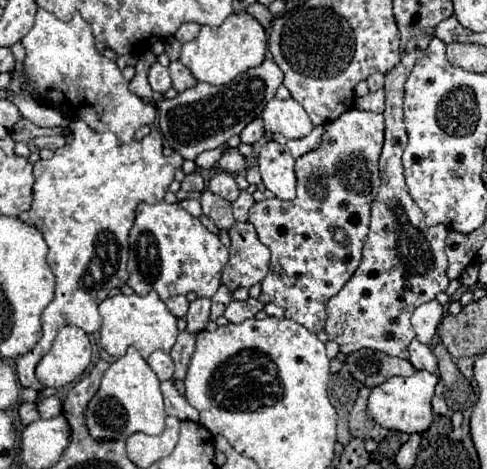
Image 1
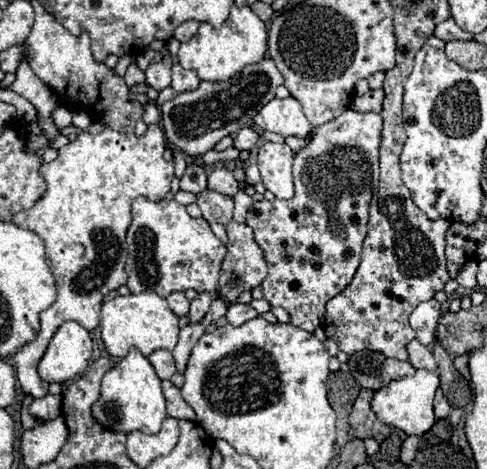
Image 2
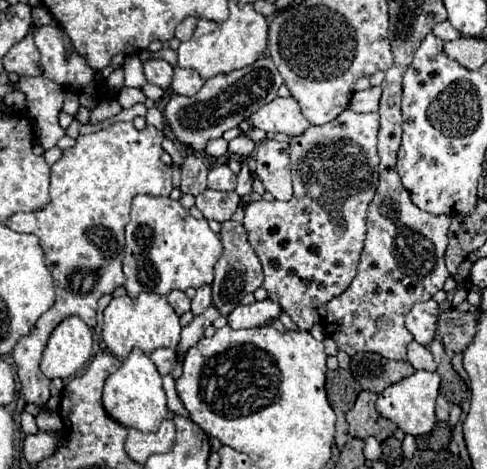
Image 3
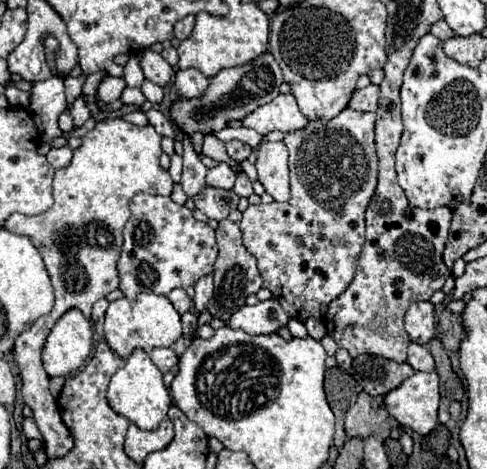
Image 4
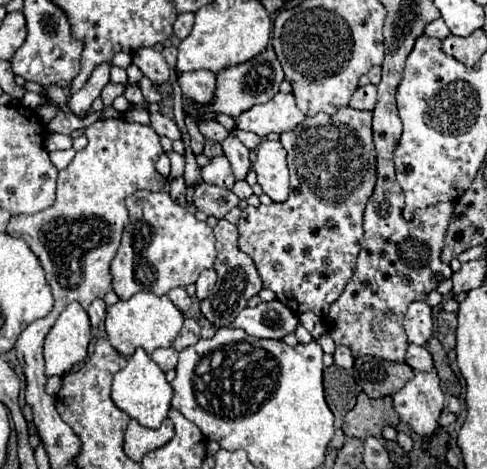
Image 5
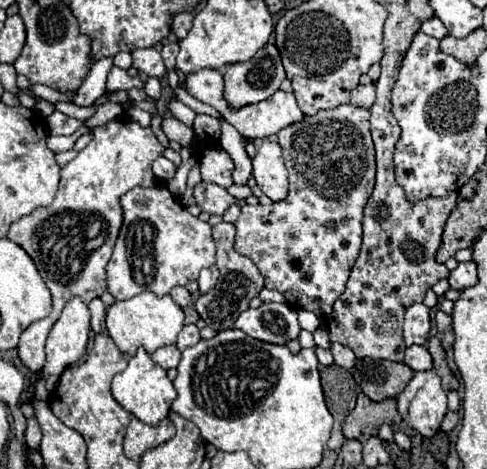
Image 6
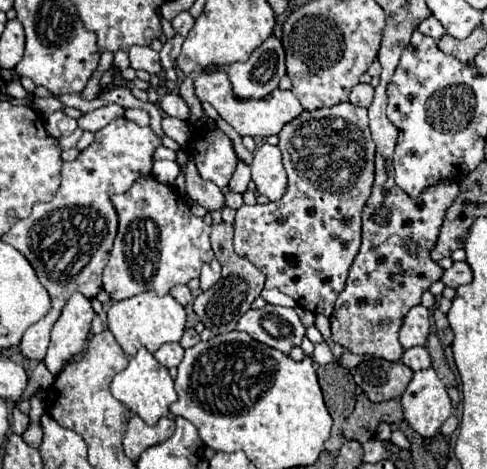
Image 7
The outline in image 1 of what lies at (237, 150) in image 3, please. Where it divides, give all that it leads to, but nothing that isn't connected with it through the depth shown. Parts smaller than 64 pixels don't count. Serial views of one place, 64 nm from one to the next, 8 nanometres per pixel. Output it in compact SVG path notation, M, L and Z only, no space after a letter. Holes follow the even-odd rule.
M258 116L258 118L254 118L244 130L242 130L242 134L240 134L240 138L242 138L242 142L246 142L246 144L256 144L262 136L264 136L264 124L262 124L262 118Z

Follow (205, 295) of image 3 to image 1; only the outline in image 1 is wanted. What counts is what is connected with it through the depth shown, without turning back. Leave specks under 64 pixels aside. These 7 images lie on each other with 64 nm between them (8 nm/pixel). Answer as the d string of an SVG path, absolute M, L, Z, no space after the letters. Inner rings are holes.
M196 298L192 304L190 304L190 310L186 314L186 332L190 334L198 334L206 328L208 324L208 318L210 318L210 300L208 298Z

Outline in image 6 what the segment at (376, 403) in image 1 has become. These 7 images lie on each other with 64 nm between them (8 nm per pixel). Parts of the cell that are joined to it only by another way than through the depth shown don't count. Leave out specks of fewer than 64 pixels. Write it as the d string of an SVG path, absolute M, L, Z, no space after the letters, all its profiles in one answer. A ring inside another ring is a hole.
M434 370L416 372L408 386L396 396L396 402L404 422L422 436L432 436L448 410L446 392Z

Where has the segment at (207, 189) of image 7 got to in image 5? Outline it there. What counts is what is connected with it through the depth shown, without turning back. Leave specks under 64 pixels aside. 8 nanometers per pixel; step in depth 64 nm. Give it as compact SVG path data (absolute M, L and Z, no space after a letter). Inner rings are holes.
M212 184L206 186L196 186L194 188L194 206L202 210L208 216L214 218L224 218L234 206L238 206L240 198L226 188L218 188Z

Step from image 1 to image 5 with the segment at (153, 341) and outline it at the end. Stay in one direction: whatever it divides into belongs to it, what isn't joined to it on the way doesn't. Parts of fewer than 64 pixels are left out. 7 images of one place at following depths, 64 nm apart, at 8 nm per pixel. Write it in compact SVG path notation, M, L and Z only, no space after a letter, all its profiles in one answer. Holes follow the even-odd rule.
M138 292L130 300L118 300L106 310L106 334L110 344L122 354L132 356L136 348L144 348L152 354L156 348L172 346L182 330L182 312L172 304L168 296L156 296L154 292Z

